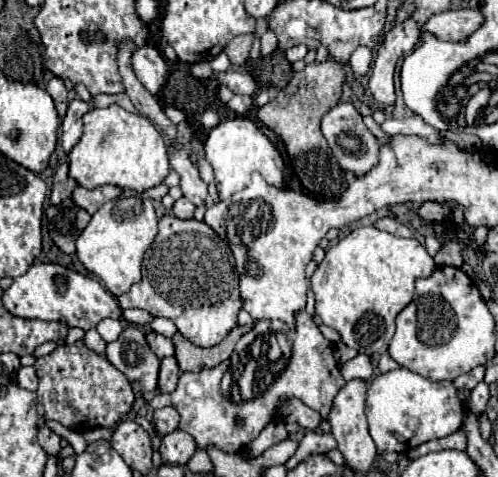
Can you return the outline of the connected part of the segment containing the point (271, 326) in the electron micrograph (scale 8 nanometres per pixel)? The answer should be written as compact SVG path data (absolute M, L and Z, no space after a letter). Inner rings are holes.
M301 310L295 314L295 330L289 332L289 328L285 328L285 334L293 346L293 354L281 372L271 372L271 364L267 364L267 356L261 356L253 348L255 344L259 346L259 342L263 342L267 334L275 334L279 330L283 330L283 326L279 326L277 320L257 322L247 334L239 338L235 352L229 360L221 362L215 368L205 368L197 374L191 374L191 372L181 374L175 392L155 394L151 400L151 406L153 408L175 406L177 412L181 414L179 430L191 434L199 448L213 444L219 450L229 454L243 450L249 442L253 442L259 436L263 426L273 418L273 412L279 404L277 400L283 396L295 396L303 400L309 408L313 408L325 418L333 406L333 398L345 386L345 380L339 372L339 364L333 356L333 344L323 338L313 318L305 310ZM227 372L233 374L233 388L229 396L221 392L221 378ZM245 374L253 378L251 390L239 390L239 384L243 382L241 378L245 378ZM237 416L245 420L243 426L235 424Z

